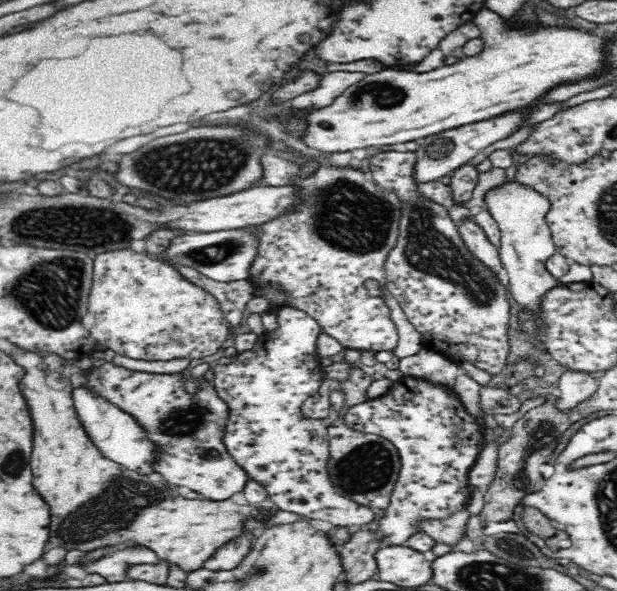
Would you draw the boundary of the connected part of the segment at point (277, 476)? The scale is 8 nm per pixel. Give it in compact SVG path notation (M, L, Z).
M281 306L274 313L279 324L275 330L259 335L251 350L235 353L235 362L217 365L212 370L214 389L229 407L224 445L248 476L263 486L268 494L267 501L274 503L278 510L294 512L312 520L325 520L334 526L364 528L373 521L373 510L341 496L335 490L328 473L330 454L327 426L331 426L339 416L339 410L345 403L345 393L340 390L329 392L330 408L327 417L311 419L302 413L303 402L314 396L324 378L323 366L315 349L315 342L322 329L303 310Z

